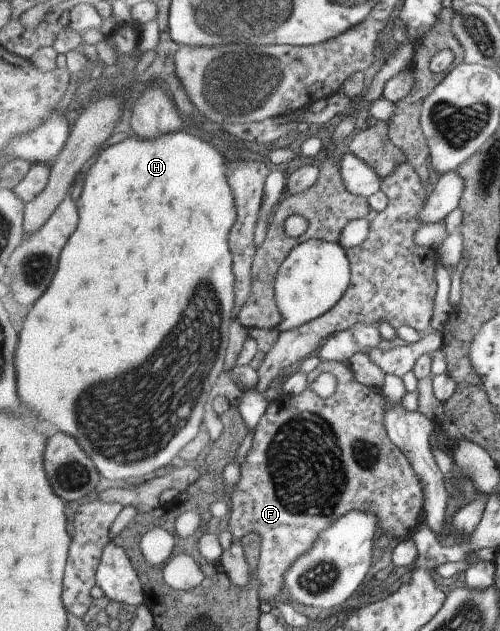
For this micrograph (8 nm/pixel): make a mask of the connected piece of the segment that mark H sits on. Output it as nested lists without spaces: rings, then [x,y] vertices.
[[[185,129],[174,132],[166,136],[154,140],[142,140],[137,135],[130,133],[129,137],[124,141],[109,145],[107,148],[100,152],[97,160],[90,165],[82,181],[82,190],[77,198],[76,204],[78,211],[80,212],[80,225],[77,228],[75,234],[69,239],[68,245],[64,247],[62,251],[60,262],[53,278],[51,285],[48,287],[49,291],[46,291],[30,308],[24,321],[24,328],[21,330],[19,336],[19,343],[16,349],[16,378],[18,385],[18,394],[21,401],[23,401],[28,407],[29,411],[33,411],[33,416],[41,421],[49,421],[53,425],[57,425],[59,429],[63,429],[65,433],[77,437],[77,441],[81,443],[81,447],[85,447],[85,451],[89,451],[89,457],[93,459],[93,463],[97,463],[97,469],[101,473],[103,479],[111,480],[115,482],[123,482],[126,479],[135,479],[135,477],[145,477],[149,473],[155,473],[162,467],[167,467],[173,463],[175,457],[179,457],[179,453],[199,435],[201,427],[203,427],[205,419],[205,405],[207,405],[207,399],[209,399],[209,393],[217,381],[217,377],[221,375],[223,366],[227,365],[227,350],[230,341],[230,323],[233,318],[234,307],[236,306],[236,275],[235,275],[235,259],[231,257],[231,251],[229,251],[229,243],[227,243],[227,237],[229,237],[229,231],[231,227],[236,225],[237,209],[235,209],[235,197],[233,197],[233,191],[231,191],[231,185],[228,182],[228,161],[225,157],[209,143],[201,135],[191,135],[191,133],[185,133]]]

